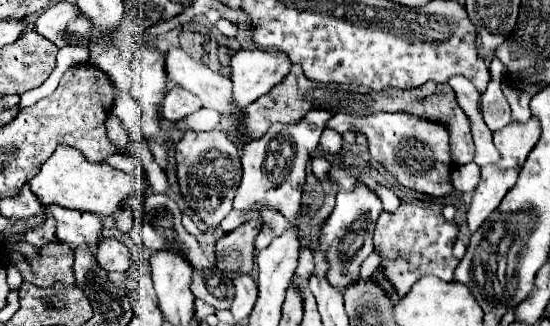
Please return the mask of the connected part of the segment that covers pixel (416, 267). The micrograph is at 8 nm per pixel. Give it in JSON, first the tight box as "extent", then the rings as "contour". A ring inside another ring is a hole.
{"extent":[374,202,458,296],"contour":[[[400,202],[396,212],[382,212],[374,230],[374,248],[382,256],[384,274],[390,278],[398,296],[406,296],[416,280],[424,274],[438,276],[440,280],[454,280],[458,260],[452,256],[452,240],[456,240],[458,226],[446,222],[440,210],[420,202]]]}

